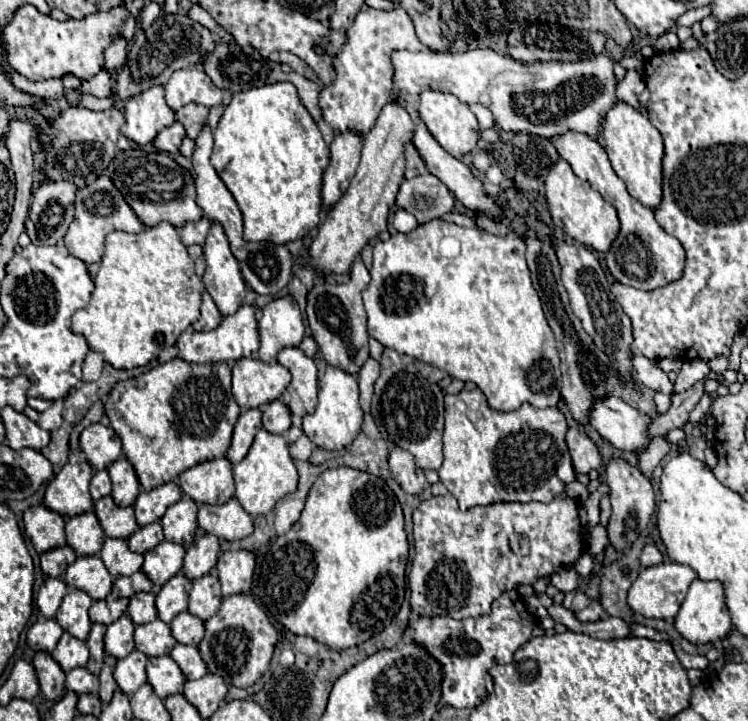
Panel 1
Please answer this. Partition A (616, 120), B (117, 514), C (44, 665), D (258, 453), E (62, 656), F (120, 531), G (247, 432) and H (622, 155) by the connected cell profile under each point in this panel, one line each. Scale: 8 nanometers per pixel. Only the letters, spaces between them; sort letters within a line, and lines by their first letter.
A H
B F
C
D
E
G

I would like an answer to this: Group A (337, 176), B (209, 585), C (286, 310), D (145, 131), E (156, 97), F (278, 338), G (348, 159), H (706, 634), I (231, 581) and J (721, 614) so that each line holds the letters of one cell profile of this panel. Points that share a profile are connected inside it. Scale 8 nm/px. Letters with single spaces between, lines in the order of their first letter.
A G
B
C F
D E
H J
I

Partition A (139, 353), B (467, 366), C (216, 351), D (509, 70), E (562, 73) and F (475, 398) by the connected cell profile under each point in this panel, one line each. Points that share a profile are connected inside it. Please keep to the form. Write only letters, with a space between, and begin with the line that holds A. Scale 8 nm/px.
A
B
C
D E
F

